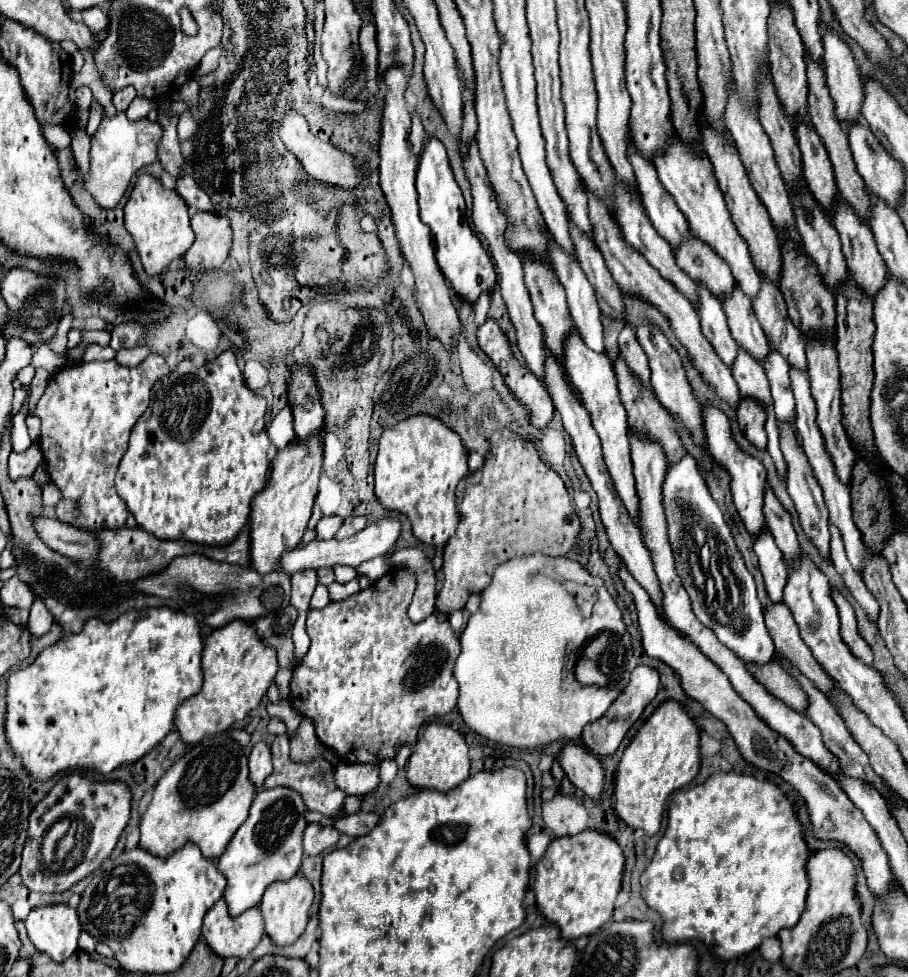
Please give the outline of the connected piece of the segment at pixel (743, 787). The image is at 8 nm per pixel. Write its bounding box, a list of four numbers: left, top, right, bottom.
[640,772,810,960]

